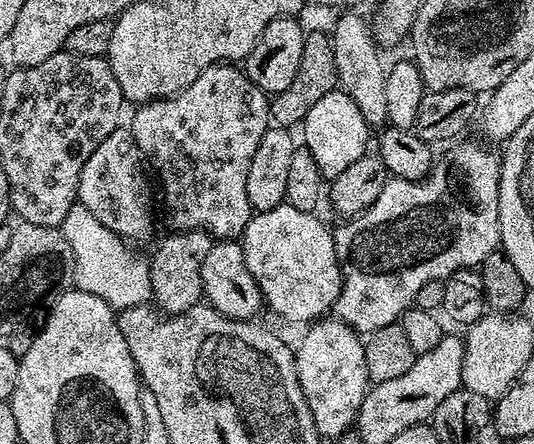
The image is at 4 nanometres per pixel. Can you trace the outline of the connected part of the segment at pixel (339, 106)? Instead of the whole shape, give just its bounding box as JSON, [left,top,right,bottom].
[302,91,370,181]

